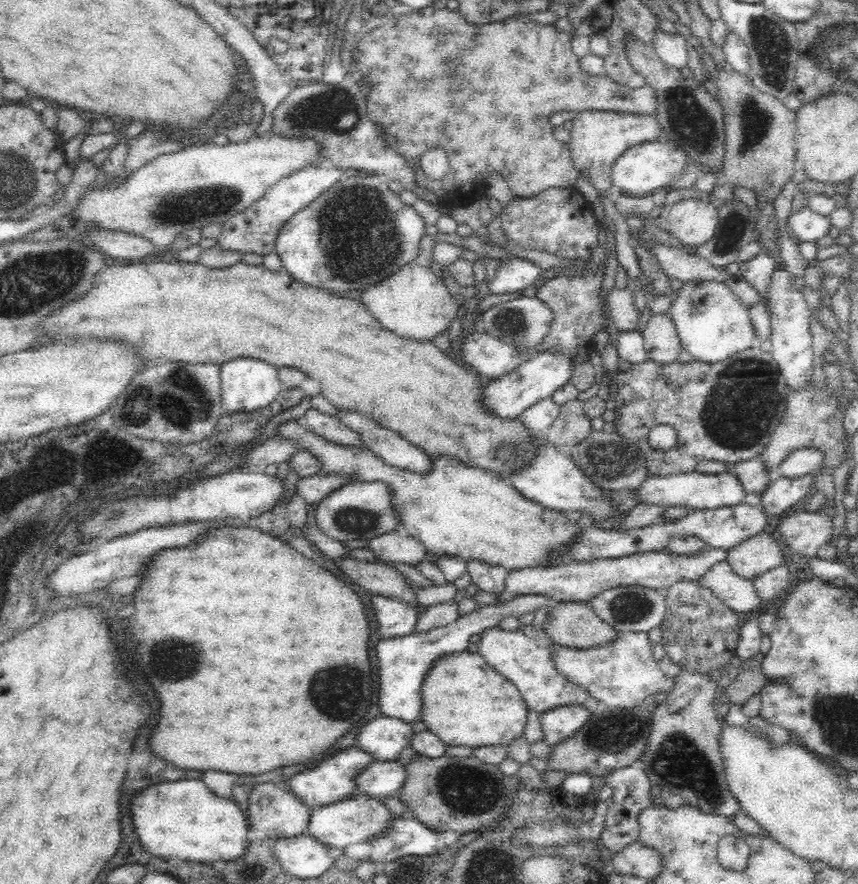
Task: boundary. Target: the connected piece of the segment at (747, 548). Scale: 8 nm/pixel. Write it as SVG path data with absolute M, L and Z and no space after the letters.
M770 529L747 538L727 551L726 560L734 574L751 581L785 561L785 554Z

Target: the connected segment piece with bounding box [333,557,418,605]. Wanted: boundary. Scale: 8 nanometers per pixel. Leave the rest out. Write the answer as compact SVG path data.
M343 557L334 559L335 566L342 572L351 584L362 586L369 594L393 596L408 604L417 603L416 594L406 584L404 575L390 565L361 561L355 558Z

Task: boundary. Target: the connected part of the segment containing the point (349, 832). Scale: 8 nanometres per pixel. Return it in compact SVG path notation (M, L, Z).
M356 793L342 801L310 807L310 818L305 833L336 852L346 848L346 845L366 842L378 836L382 830L386 830L393 815L382 800L373 800L366 795Z

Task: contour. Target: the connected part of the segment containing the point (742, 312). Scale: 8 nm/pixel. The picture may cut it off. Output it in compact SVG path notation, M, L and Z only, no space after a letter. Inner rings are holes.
M688 280L674 292L672 299L668 316L676 327L682 348L690 352L694 361L720 362L759 344L749 309L741 305L727 282Z

